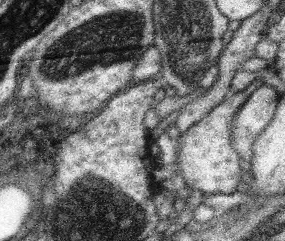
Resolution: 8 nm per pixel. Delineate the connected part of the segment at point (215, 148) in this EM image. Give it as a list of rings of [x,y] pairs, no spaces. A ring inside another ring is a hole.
[[[257,76],[245,89],[238,92],[230,92],[221,103],[212,107],[195,125],[191,125],[185,133],[180,133],[176,138],[176,159],[169,166],[176,169],[183,177],[189,190],[197,189],[203,193],[224,193],[225,195],[235,192],[235,186],[240,179],[241,167],[235,151],[231,149],[231,119],[240,105],[249,97],[249,94],[262,84],[261,76]]]

